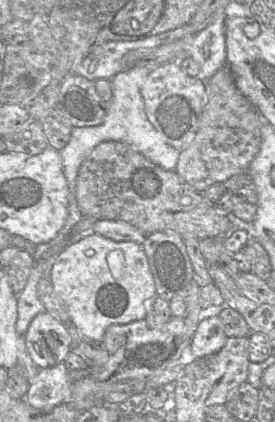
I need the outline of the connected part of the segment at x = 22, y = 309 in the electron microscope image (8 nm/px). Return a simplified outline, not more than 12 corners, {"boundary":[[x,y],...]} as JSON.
{"boundary":[[37,260],[25,288],[17,294],[16,332],[24,336],[31,320],[44,311],[38,285],[45,261]]}

